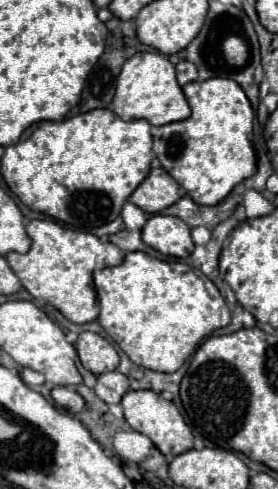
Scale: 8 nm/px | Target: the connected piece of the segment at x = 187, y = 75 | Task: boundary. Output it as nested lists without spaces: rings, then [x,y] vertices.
[[[182,60],[178,66],[176,66],[176,76],[178,76],[178,84],[184,86],[188,82],[194,82],[198,78],[198,70],[192,62],[186,62]]]

